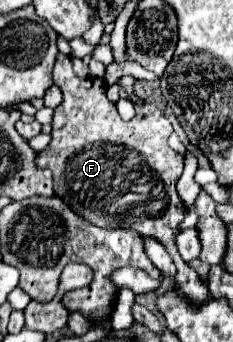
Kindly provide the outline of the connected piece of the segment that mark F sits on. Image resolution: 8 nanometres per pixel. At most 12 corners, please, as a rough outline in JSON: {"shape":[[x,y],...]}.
{"shape":[[58,54],[52,140],[36,154],[56,196],[100,228],[134,228],[180,258],[184,158],[170,120],[124,122],[102,78]]}

